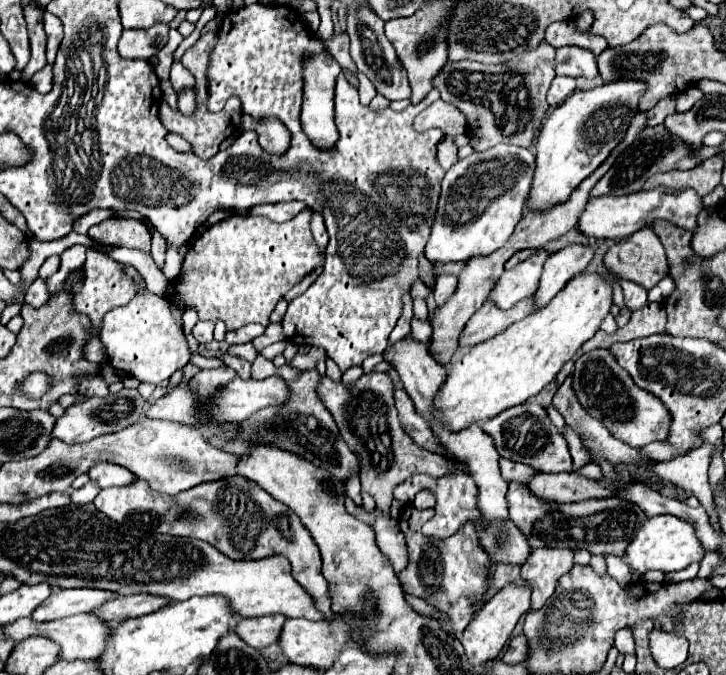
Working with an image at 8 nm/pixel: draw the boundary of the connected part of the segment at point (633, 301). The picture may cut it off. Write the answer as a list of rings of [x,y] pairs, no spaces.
[[[620,280],[620,286],[624,290],[624,300],[626,300],[626,306],[634,312],[634,310],[640,310],[646,306],[648,302],[648,292],[638,286],[636,282],[630,282],[630,280]]]

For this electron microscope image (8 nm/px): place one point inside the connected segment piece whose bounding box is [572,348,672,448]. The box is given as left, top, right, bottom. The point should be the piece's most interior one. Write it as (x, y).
(605, 391)

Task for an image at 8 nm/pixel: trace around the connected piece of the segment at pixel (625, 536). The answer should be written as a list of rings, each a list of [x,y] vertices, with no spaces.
[[[512,482],[510,484],[510,518],[512,522],[522,530],[522,534],[528,538],[528,544],[532,548],[584,548],[594,556],[618,556],[624,558],[624,550],[628,548],[628,542],[632,542],[632,538],[636,536],[636,530],[640,528],[640,520],[644,524],[644,520],[648,518],[644,514],[644,510],[640,510],[640,506],[636,506],[634,502],[622,500],[618,496],[612,498],[588,498],[584,502],[572,502],[572,504],[558,504],[558,502],[548,502],[538,498],[536,494],[532,494],[532,490],[526,484],[520,482]]]

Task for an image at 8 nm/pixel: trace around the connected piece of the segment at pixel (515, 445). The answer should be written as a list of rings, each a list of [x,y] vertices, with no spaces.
[[[524,402],[524,406],[500,412],[496,418],[482,422],[482,428],[492,434],[502,458],[528,464],[540,472],[572,472],[572,458],[564,436],[550,422],[546,410],[534,402]]]

